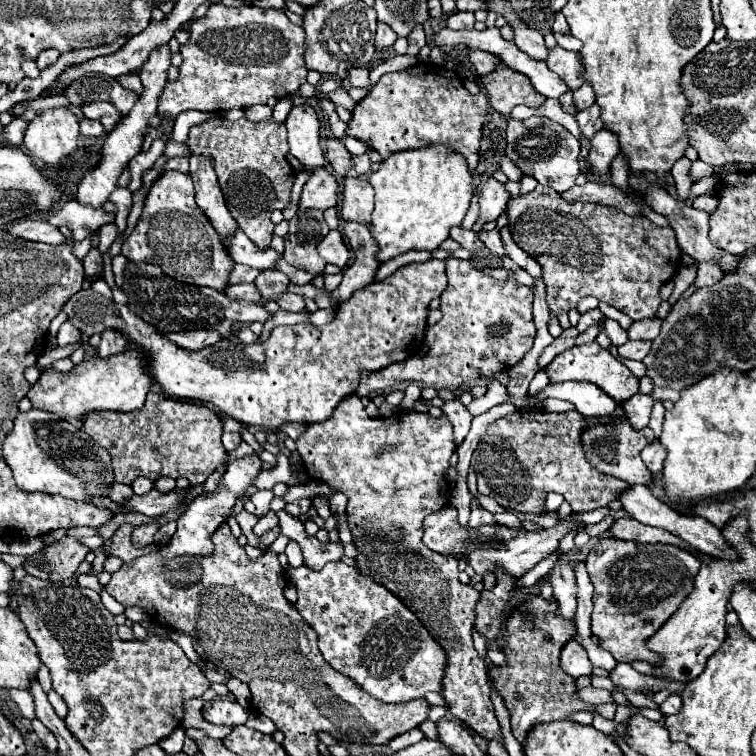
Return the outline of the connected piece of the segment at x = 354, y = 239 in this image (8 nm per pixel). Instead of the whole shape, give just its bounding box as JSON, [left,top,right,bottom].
[331,221,379,307]

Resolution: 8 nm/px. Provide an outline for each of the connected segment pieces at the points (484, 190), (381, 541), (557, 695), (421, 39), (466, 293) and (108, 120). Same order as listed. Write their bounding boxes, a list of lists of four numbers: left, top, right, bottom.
[[475,179,509,231],[297,395,501,741],[491,597,595,745],[407,25,427,56],[357,257,535,397],[83,103,121,131]]

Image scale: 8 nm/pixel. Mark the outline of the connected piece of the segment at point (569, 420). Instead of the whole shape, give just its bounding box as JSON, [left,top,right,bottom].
[471,409,629,515]

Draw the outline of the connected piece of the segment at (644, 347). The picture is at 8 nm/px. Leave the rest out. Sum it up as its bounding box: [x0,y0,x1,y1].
[617,339,651,361]

